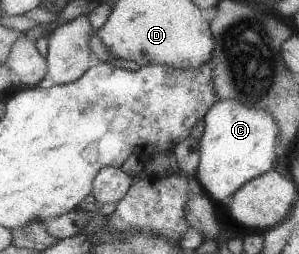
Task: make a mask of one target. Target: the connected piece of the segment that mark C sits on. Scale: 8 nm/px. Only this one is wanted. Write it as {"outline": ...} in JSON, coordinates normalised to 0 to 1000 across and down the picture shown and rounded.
{"outline":[[[739,390],[706,413],[676,465],[682,500],[669,567],[669,622],[649,701],[679,740],[686,760],[716,799],[736,803],[736,791],[759,772],[773,772],[816,717],[893,677],[913,661],[920,638],[923,555],[930,531],[930,496],[916,465],[893,449],[886,429],[816,413],[786,390]]]}

